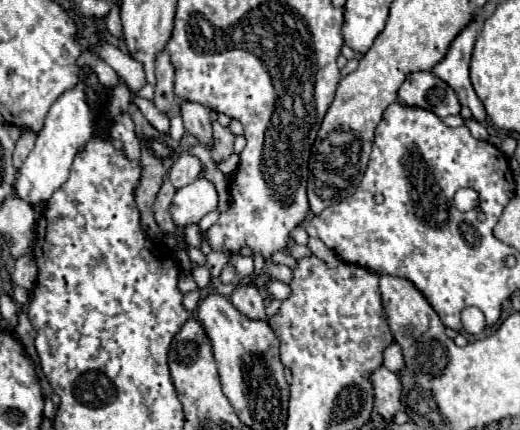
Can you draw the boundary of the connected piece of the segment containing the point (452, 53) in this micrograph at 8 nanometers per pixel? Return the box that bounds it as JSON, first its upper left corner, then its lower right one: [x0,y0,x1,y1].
[433,20,487,122]

